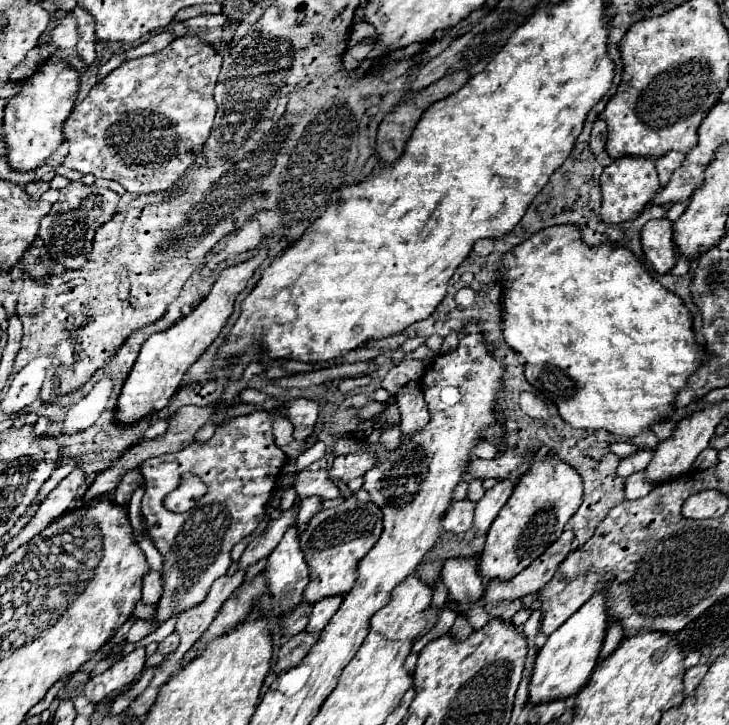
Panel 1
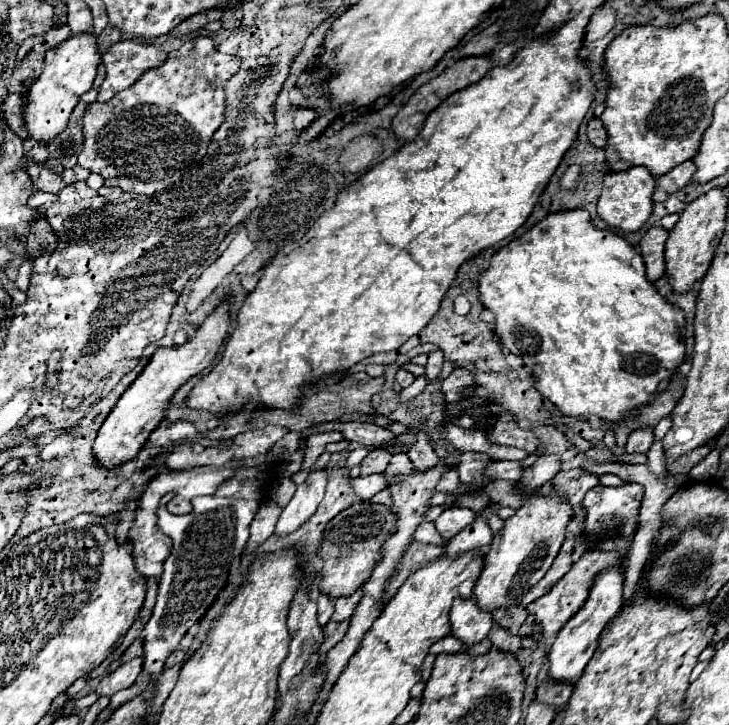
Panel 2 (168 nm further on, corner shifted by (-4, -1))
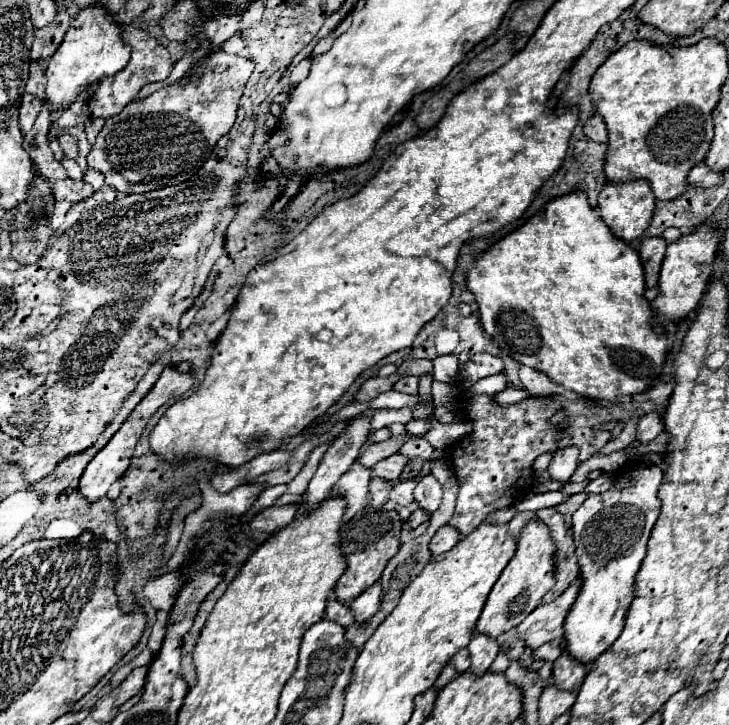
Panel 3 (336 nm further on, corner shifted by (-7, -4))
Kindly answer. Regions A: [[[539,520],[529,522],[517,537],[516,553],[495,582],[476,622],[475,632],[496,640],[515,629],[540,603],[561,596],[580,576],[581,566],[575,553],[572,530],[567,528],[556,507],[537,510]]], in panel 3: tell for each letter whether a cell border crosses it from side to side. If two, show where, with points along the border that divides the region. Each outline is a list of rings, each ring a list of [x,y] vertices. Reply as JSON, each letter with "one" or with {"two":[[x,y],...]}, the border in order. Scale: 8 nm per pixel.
{"A":{"two":[[539,520],[547,527],[554,544],[554,582],[541,598],[542,602]]}}

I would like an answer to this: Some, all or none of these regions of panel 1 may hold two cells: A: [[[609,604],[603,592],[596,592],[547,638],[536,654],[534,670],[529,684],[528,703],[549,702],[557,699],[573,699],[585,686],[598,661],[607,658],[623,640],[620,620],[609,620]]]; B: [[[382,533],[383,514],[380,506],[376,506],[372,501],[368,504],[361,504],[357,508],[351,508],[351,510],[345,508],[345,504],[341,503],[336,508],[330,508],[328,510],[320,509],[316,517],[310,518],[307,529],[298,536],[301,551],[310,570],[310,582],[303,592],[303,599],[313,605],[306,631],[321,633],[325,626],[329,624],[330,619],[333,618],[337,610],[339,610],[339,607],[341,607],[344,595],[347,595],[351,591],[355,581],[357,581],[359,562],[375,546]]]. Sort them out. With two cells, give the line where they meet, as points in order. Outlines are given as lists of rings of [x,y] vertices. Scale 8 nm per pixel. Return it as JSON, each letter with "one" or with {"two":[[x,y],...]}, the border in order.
{"A":{"two":[[610,622],[605,632],[598,660]]},"B":{"two":[[343,595],[329,595],[312,604]]}}

